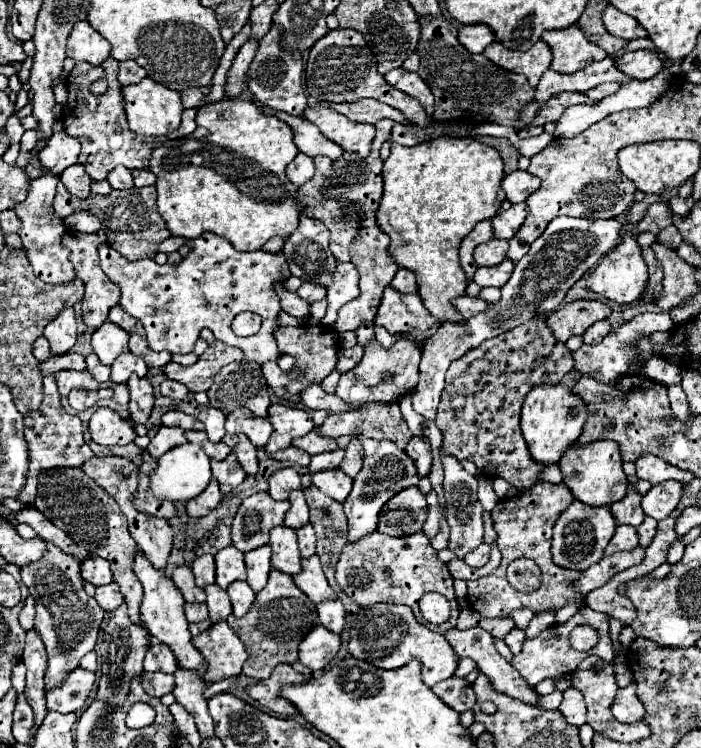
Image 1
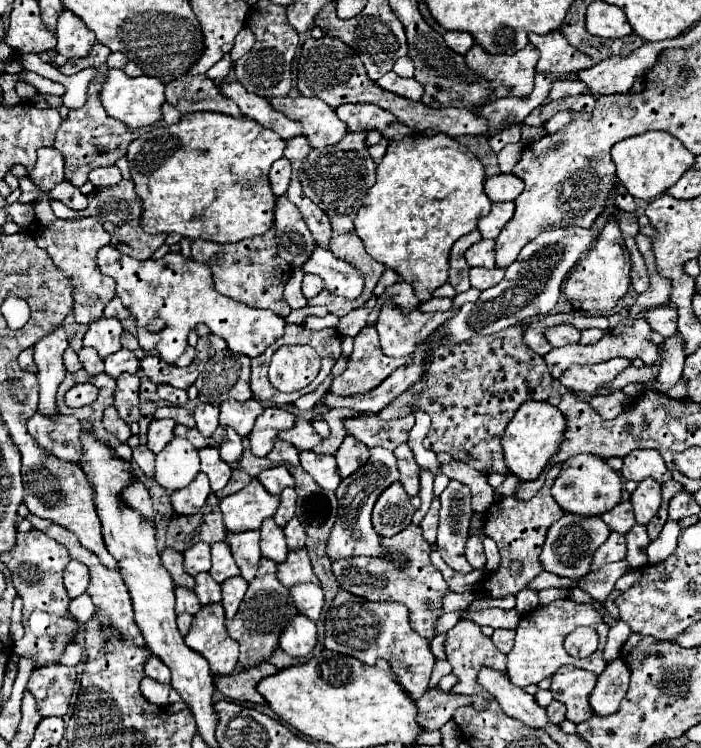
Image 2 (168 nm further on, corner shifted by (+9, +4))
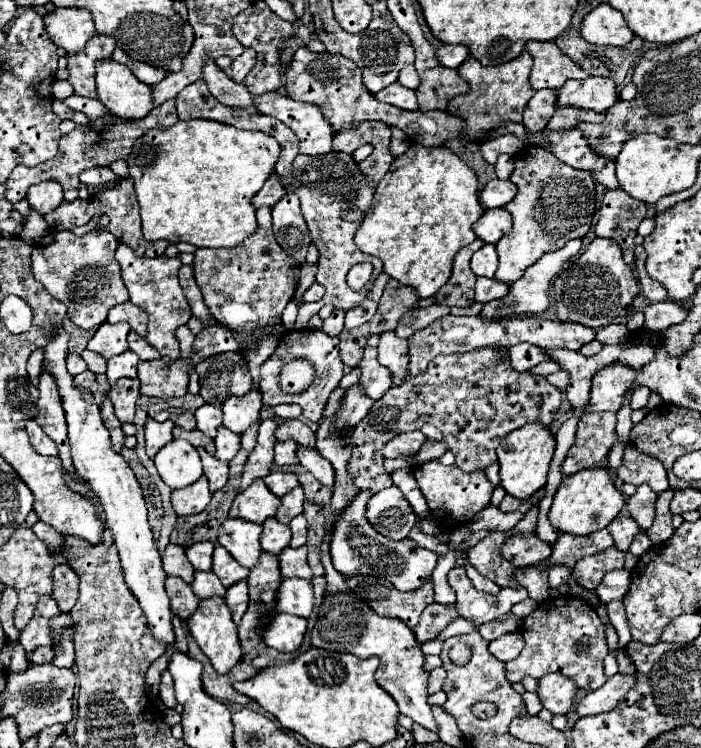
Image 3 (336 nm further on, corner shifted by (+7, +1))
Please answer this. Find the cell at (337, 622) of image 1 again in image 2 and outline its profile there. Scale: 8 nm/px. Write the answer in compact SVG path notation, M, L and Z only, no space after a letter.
M297 584L289 590L297 610L311 618L311 620L319 620L321 608L323 608L323 590L317 584Z

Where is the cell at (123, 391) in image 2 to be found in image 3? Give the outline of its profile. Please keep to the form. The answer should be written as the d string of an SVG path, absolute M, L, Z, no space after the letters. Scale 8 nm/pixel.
M119 379L111 391L109 399L115 405L115 415L121 423L131 423L135 417L135 401L139 397L137 379Z

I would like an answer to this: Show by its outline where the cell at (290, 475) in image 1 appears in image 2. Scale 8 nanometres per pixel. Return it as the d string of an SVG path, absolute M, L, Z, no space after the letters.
M277 466L277 468L269 468L263 470L259 474L259 482L271 492L271 494L281 494L283 488L287 486L295 486L293 476L289 474L289 470L285 466Z

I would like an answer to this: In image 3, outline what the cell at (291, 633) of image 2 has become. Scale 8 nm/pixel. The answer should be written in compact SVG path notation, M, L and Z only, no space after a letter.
M279 613L273 625L269 625L269 629L265 631L263 641L277 651L295 653L301 647L305 633L307 633L307 619Z

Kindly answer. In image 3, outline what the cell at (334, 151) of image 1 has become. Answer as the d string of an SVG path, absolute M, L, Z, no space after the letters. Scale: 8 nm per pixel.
M207 61L205 67L203 67L203 79L211 91L211 95L223 103L223 105L229 105L229 107L239 107L239 109L247 109L249 113L259 113L259 109L253 105L253 97L251 93L235 83L233 79L229 79L225 75L225 71L221 71L215 61Z

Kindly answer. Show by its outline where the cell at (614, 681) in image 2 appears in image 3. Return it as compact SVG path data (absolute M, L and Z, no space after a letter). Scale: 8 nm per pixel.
M623 673L611 675L601 689L595 689L585 695L585 699L577 705L577 715L587 717L613 711L633 685L635 685L635 675L623 675Z

